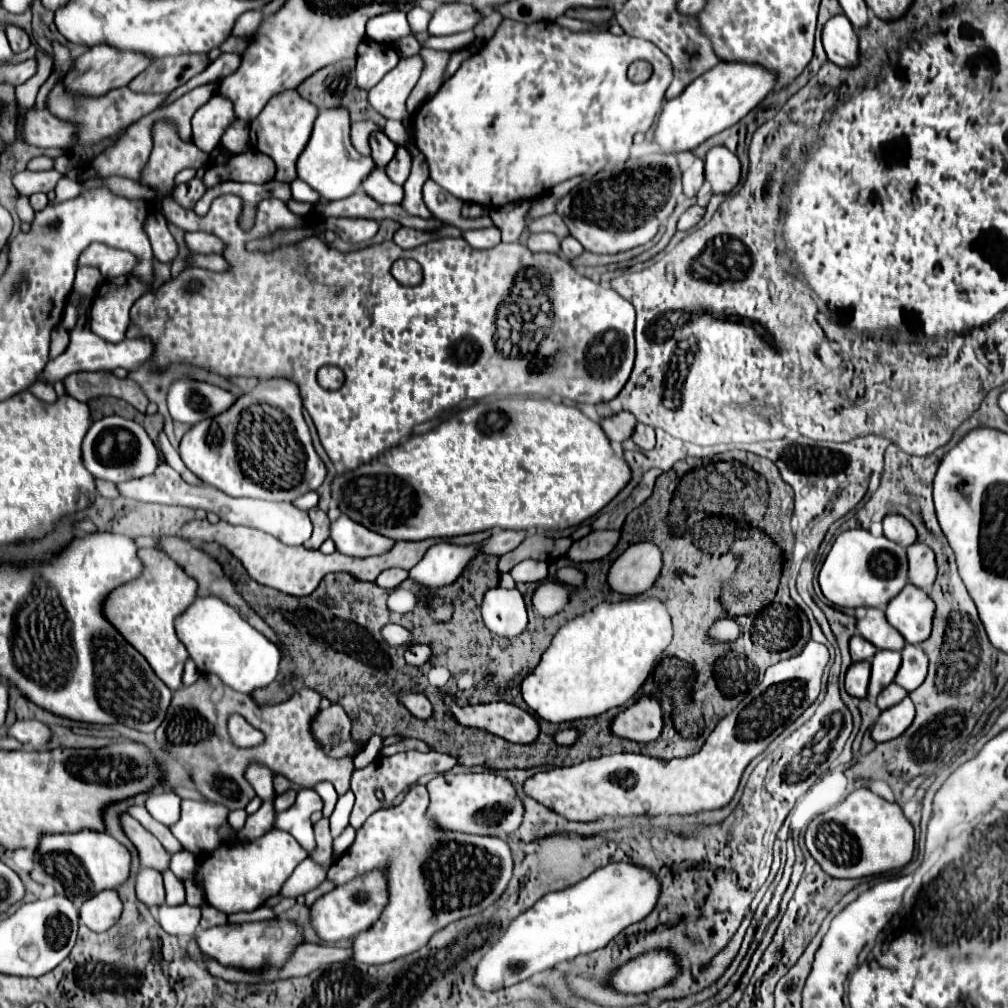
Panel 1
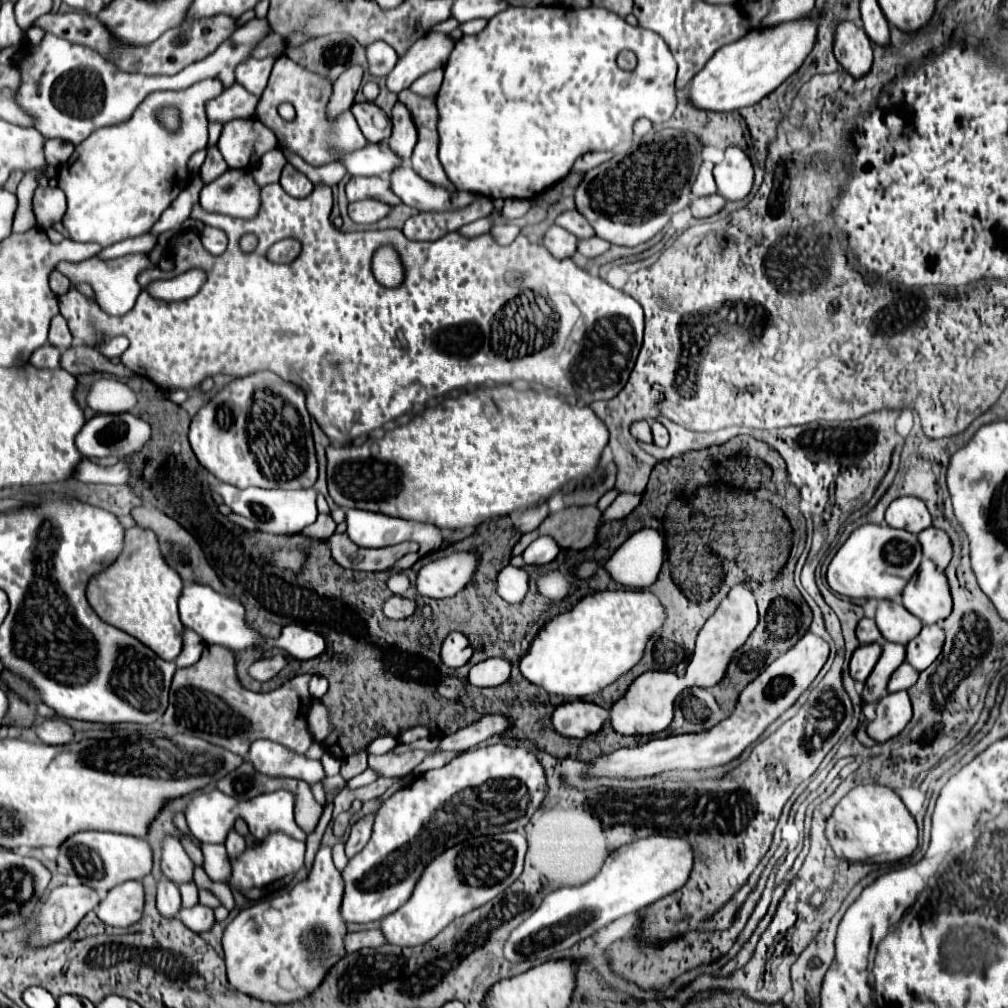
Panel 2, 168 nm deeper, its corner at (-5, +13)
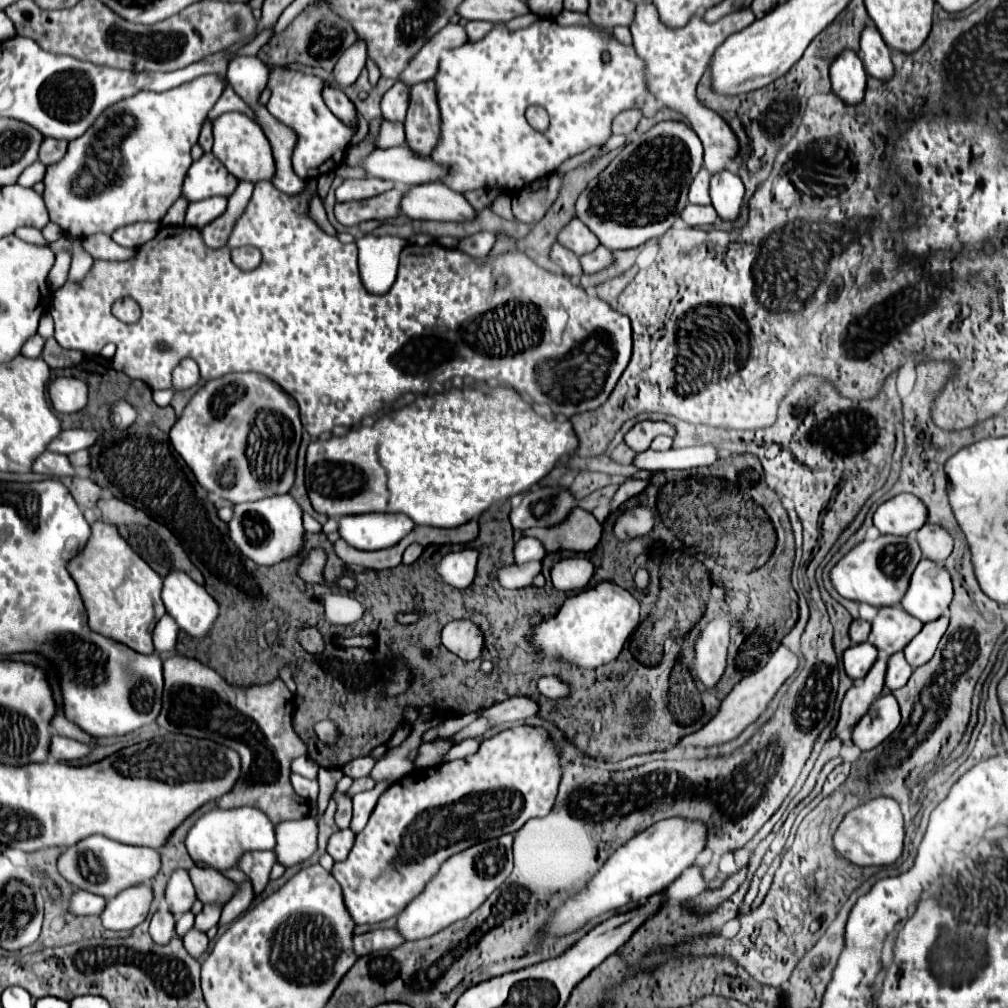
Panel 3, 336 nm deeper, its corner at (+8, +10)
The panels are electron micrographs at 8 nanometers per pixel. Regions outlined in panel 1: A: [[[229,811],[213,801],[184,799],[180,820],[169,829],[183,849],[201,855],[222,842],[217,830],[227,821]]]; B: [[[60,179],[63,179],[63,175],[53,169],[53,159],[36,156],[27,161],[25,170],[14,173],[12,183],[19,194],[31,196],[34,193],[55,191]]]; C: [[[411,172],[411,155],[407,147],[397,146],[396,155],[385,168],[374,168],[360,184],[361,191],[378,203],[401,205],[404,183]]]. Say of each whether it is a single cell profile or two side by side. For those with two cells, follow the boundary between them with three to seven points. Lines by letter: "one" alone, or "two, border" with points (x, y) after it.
A: one
B: two, border (52, 168), (41, 171), (25, 170)
C: two, border (385, 168), (385, 174), (396, 185), (402, 186)

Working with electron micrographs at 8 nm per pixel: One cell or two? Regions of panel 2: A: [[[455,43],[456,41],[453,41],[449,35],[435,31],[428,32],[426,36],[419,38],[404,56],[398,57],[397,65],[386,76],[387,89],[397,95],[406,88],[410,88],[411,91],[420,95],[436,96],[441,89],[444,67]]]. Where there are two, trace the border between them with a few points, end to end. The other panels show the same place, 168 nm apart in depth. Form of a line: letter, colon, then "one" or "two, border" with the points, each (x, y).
A: two, border (443, 69), (438, 67), (427, 71), (410, 87)

